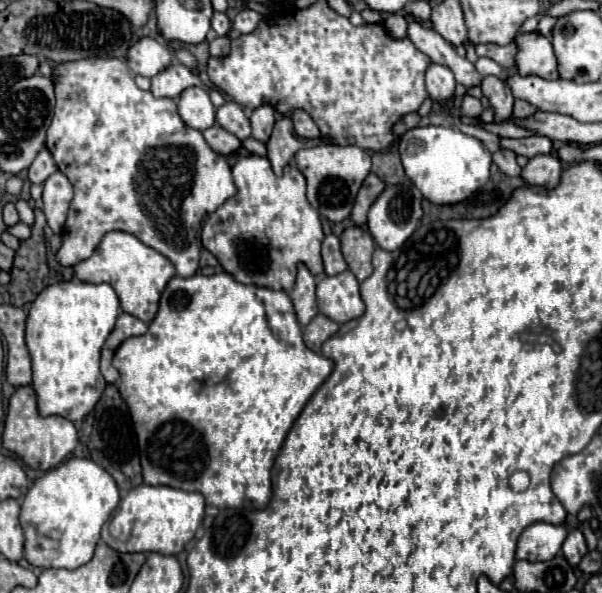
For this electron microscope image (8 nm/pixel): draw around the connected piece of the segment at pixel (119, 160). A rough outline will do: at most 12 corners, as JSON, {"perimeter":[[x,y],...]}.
{"perimeter":[[111,57],[57,65],[57,261],[119,229],[193,277],[227,159]]}

